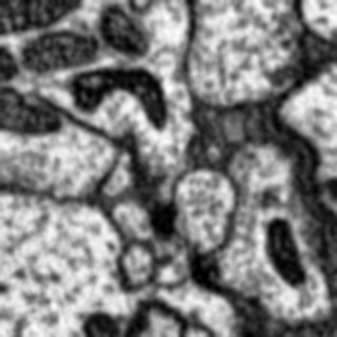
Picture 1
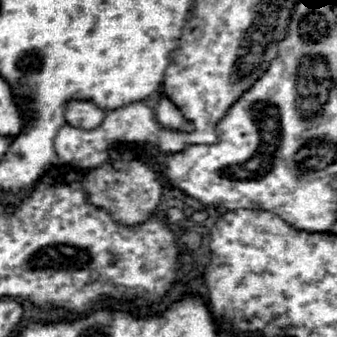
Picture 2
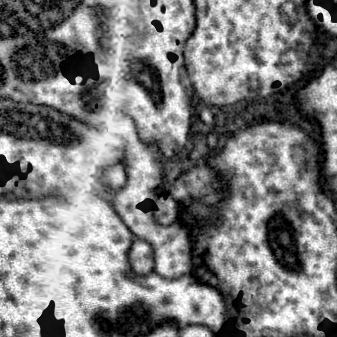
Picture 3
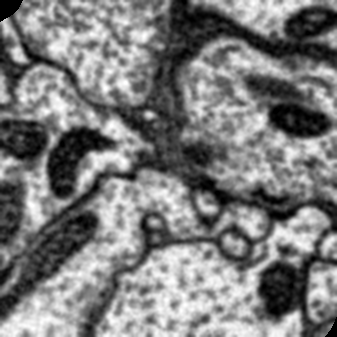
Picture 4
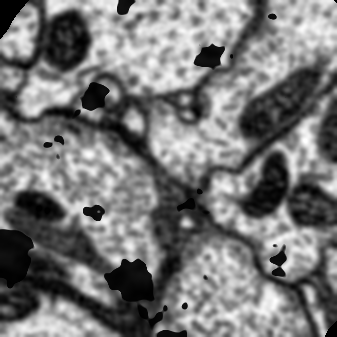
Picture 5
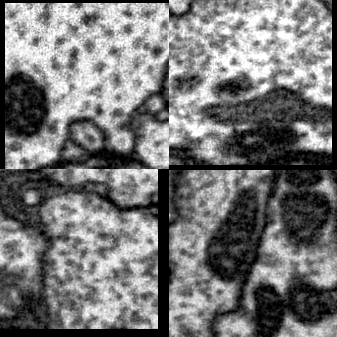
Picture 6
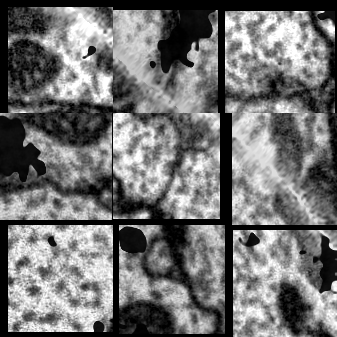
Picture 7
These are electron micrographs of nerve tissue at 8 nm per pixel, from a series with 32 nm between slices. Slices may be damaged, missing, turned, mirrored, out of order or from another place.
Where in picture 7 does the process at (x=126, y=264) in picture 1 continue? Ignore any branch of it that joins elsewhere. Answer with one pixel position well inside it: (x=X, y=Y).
(x=161, y=260)

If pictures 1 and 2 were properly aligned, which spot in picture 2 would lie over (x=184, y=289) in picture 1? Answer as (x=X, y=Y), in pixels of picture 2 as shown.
(x=48, y=152)

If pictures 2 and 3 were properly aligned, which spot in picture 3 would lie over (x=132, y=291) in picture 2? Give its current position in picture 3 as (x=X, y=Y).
(x=297, y=164)

